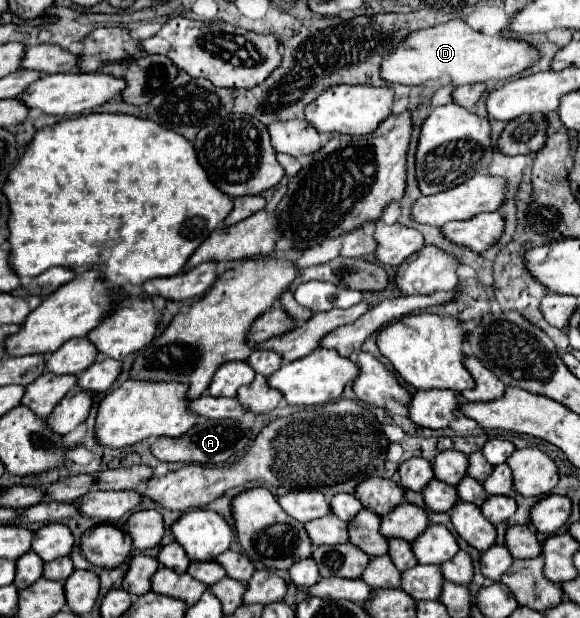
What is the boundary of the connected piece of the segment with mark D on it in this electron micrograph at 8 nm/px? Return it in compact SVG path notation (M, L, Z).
M451 20L433 28L423 28L411 32L399 44L395 44L389 54L383 58L379 74L385 82L419 86L429 80L449 78L453 86L489 82L489 80L507 80L519 72L531 68L539 58L539 52L527 42L507 38L503 34L485 36L469 28L463 20Z

